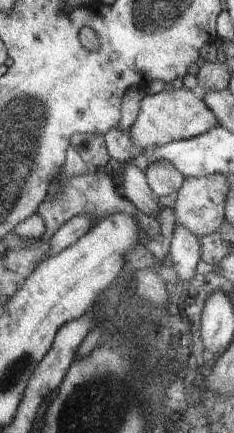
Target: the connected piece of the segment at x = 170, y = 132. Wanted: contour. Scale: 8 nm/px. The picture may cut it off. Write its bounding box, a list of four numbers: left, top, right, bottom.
[128,85,218,150]

